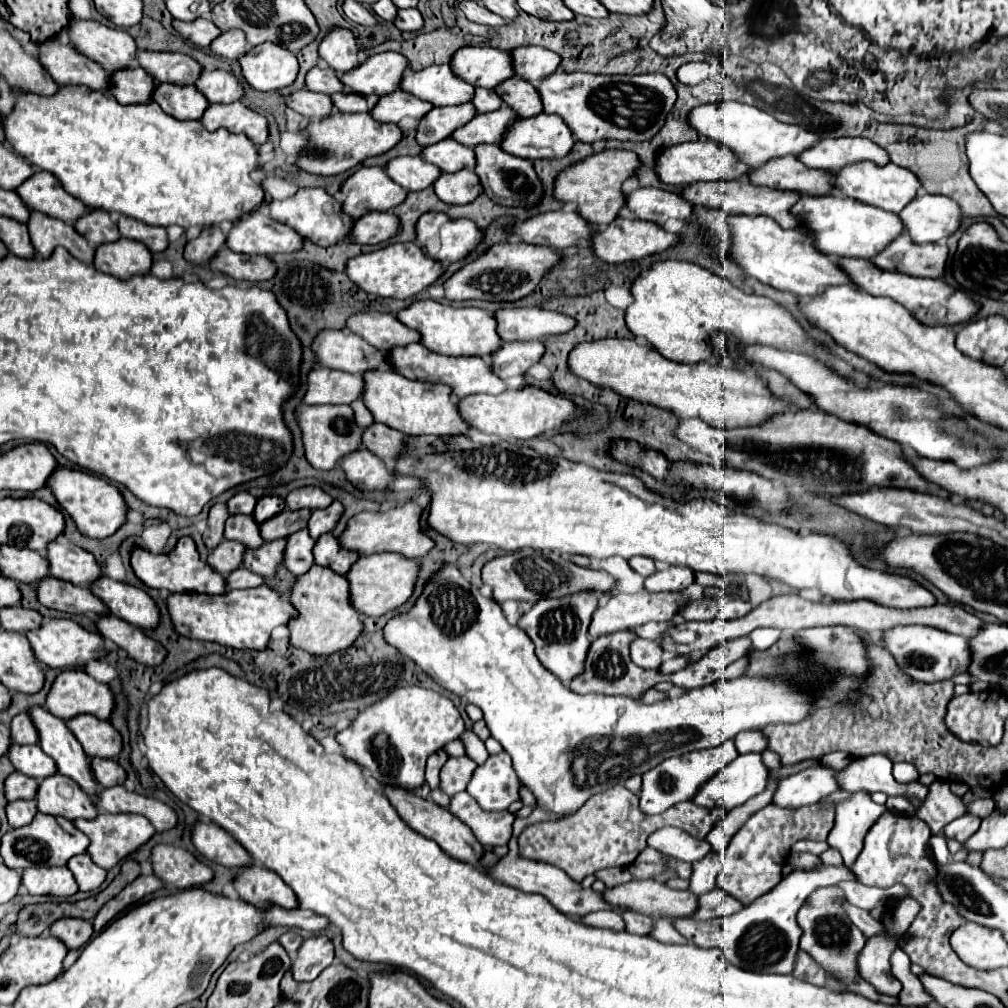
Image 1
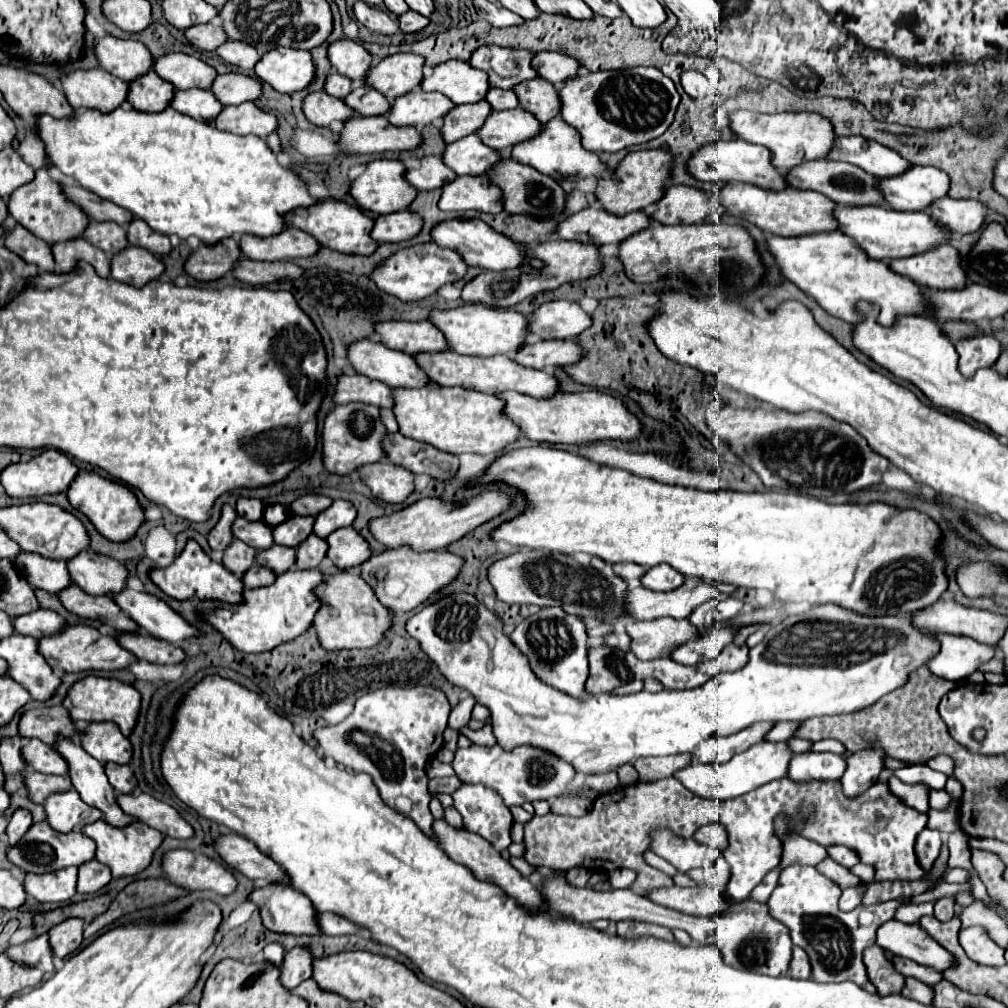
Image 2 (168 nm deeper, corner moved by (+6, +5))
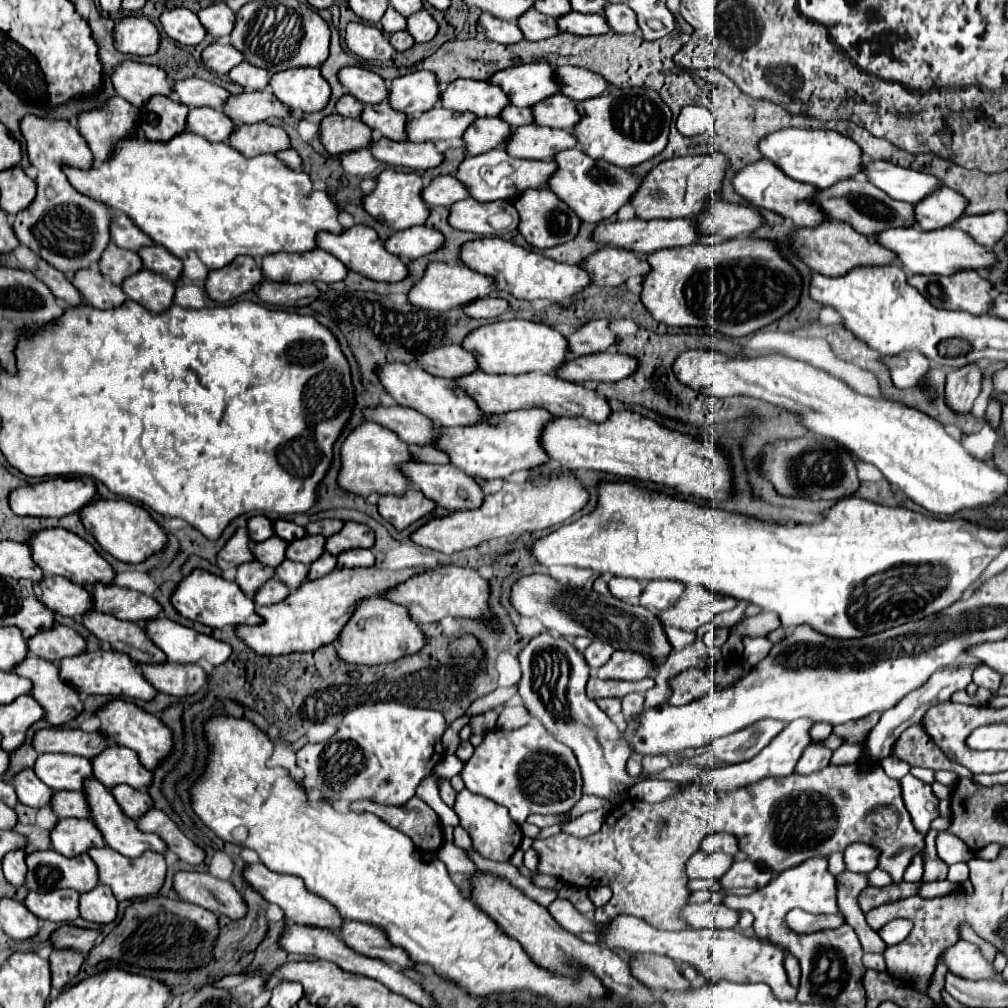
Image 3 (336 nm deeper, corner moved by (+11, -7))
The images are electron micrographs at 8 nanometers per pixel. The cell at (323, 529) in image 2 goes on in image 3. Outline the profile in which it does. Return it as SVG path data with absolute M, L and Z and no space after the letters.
M354 521L344 523L344 529L332 537L326 539L328 541L328 553L332 555L340 555L344 551L350 549L372 549L374 547L374 531L368 525L360 525Z

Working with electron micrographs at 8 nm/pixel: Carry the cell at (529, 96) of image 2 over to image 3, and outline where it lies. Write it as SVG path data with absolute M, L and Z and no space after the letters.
M566 95L550 97L548 101L542 101L540 105L534 105L532 109L536 113L536 123L538 125L572 131L580 123L580 113L578 113L574 101Z

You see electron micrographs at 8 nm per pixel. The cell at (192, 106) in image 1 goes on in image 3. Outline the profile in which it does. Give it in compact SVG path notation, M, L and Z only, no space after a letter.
M192 109L188 115L188 131L208 141L228 141L234 129L232 119L218 109Z

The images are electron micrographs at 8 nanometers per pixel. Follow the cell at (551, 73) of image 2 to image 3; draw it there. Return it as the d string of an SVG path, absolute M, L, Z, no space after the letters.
M558 67L556 73L560 73L562 93L566 97L572 97L574 101L600 97L610 87L610 83L602 75L582 67Z

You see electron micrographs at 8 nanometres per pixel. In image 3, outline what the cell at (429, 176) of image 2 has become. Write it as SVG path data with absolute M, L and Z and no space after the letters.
M440 175L424 189L422 197L430 207L436 207L436 205L450 207L456 201L470 197L470 193L468 193L466 185L460 183L454 175Z

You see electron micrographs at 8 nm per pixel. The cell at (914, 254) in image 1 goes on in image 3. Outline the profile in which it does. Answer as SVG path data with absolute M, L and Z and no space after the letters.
M960 271L952 277L944 275L914 275L908 279L912 287L916 287L934 307L946 309L946 311L968 311L972 315L986 315L992 313L994 297L990 295L992 283L984 279L978 271Z

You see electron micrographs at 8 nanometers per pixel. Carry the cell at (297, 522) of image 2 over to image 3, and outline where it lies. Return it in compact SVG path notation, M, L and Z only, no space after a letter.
M306 535L304 539L292 541L288 545L288 559L310 565L324 553L324 543L326 543L326 537L320 537L320 535Z

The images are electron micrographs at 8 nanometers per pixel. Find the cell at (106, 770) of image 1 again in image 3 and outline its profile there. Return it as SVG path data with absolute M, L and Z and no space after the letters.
M116 785L112 789L114 799L118 801L118 805L122 807L122 811L130 817L130 819L138 819L142 817L148 809L154 807L152 797L148 795L148 791L138 791L132 789L130 785Z

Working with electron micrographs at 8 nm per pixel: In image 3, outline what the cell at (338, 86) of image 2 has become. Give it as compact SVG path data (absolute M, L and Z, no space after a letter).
M344 95L338 103L336 103L336 113L344 115L344 117L352 117L352 119L360 119L360 113L362 113L364 105L354 99L352 95Z

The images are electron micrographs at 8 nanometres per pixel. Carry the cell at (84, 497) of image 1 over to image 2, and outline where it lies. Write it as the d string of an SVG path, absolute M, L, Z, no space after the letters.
M83 471L83 475L77 475L71 481L71 485L67 487L67 499L109 541L127 541L127 539L131 539L135 535L137 527L143 523L143 509L137 503L137 497L123 483L105 479L97 473L93 473L93 471Z

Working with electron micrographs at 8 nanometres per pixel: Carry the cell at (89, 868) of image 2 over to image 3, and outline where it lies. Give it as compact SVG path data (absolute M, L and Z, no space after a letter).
M98 885L92 893L80 895L80 917L98 925L112 923L118 915L118 901L106 885Z

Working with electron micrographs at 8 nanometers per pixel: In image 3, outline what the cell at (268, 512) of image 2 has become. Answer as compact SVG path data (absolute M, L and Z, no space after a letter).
M284 519L276 521L274 523L274 529L276 529L276 535L282 537L284 541L288 541L288 543L306 535L306 529L304 527L300 527L300 525L292 523L292 521L284 521Z

